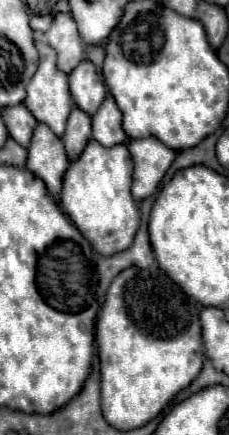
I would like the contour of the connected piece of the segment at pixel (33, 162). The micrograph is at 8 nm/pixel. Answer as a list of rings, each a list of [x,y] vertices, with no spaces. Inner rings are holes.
[[[40,123],[28,147],[26,169],[32,171],[36,177],[40,177],[46,183],[50,195],[56,197],[62,191],[62,177],[68,165],[70,161],[66,157],[62,139],[56,137],[48,125]]]

